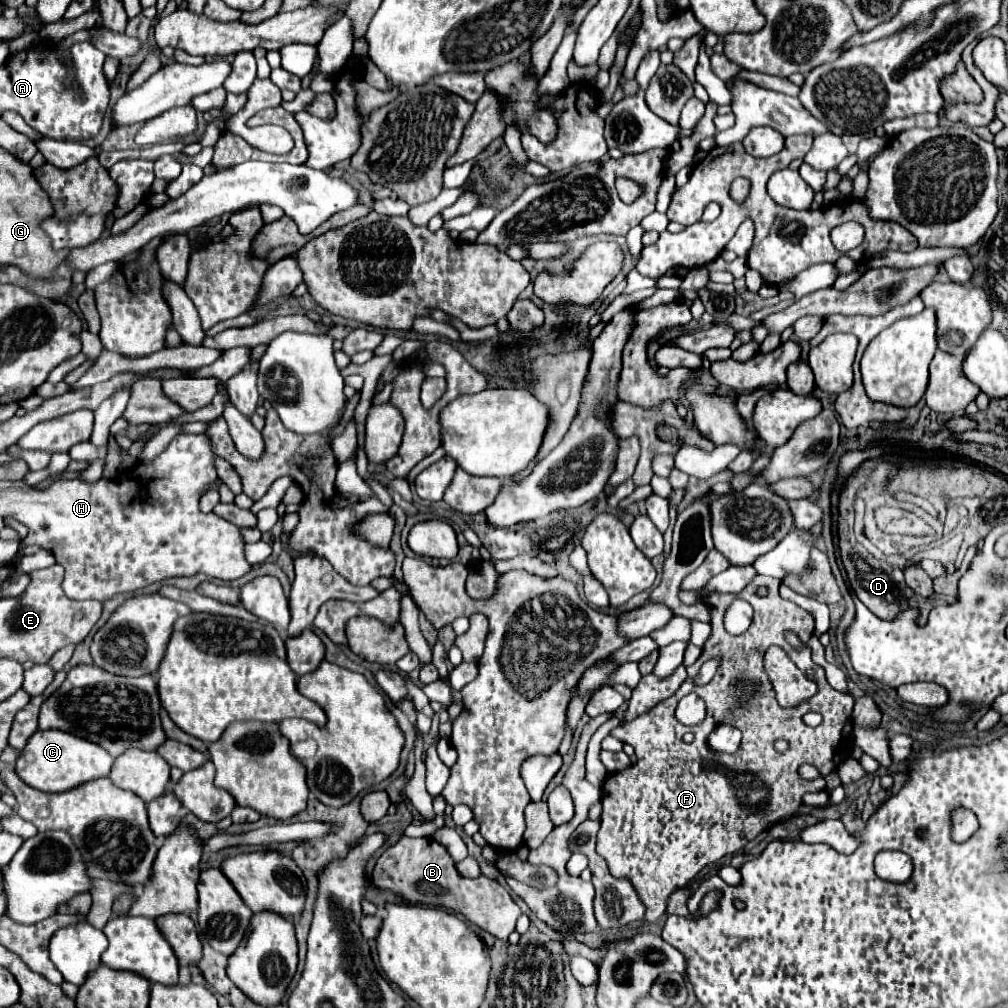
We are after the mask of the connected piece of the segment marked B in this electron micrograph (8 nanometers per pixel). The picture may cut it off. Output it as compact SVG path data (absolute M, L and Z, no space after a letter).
M401 836L399 842L387 848L377 860L371 872L371 882L377 890L393 892L409 904L441 906L451 912L459 912L469 922L473 922L475 926L493 934L499 940L509 938L509 934L515 930L517 918L521 916L519 906L513 902L509 892L501 884L485 876L479 876L475 880L463 878L455 870L455 862L449 856L449 852L439 842L429 838Z

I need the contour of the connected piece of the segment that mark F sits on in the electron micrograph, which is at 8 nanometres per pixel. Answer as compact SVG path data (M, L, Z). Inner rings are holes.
M755 576L737 596L747 600L755 610L749 630L731 636L723 626L725 610L735 598L733 594L711 594L703 598L711 608L713 632L699 660L687 666L689 678L671 698L661 700L653 710L611 730L611 736L635 748L639 760L605 780L597 852L605 858L615 878L627 878L637 888L645 904L647 922L657 922L665 914L671 892L683 888L707 864L741 850L769 826L791 818L803 804L807 792L825 790L825 776L851 752L853 696L833 690L823 676L823 668L813 664L811 648L807 646L813 634L813 616L797 604L783 600L779 596L779 580L769 576ZM761 584L767 586L767 596L757 596L755 590ZM785 630L793 630L803 646L791 646L785 640ZM715 656L723 658L721 668L707 686L697 688L693 676L697 676L703 662ZM813 680L821 684L819 692ZM689 692L703 698L707 706L707 716L697 726L685 726L675 718L677 702ZM795 704L797 708L783 708ZM807 712L819 712L823 722L817 728L809 728L803 722L803 714ZM721 722L733 724L743 732L741 748L731 756L713 754L707 746L709 732ZM685 732L695 734L693 744L683 742ZM777 738L789 742L787 752L773 750L773 740ZM805 762L813 764L821 776L803 780L797 770Z

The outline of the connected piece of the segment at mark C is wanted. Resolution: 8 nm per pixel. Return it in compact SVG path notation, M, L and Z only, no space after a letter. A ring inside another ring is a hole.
M37 730L29 738L29 744L25 744L25 748L21 750L15 762L15 772L31 788L43 792L65 792L83 782L109 776L111 766L113 766L113 756L109 756L109 752L105 752L99 744L81 740L61 730Z

